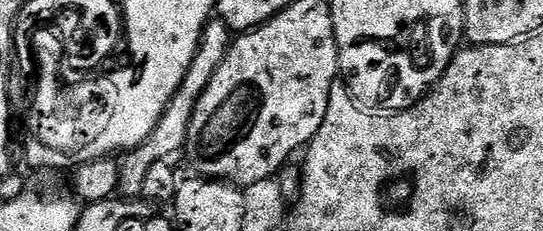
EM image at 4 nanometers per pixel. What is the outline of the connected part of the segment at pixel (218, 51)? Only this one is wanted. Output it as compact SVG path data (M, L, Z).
M219 21L209 22L208 26L204 28L204 36L200 38L200 49L197 51L194 61L182 81L182 85L174 93L172 100L166 105L166 109L162 113L154 133L150 133L150 137L146 137L146 141L141 147L136 147L133 151L127 152L119 160L120 185L118 191L123 198L141 198L142 184L147 171L150 169L150 165L165 162L169 157L172 157L168 155L174 154L175 151L177 153L183 152L194 109L198 105L206 85L210 85L210 77L214 77L218 65L222 65L224 55L228 52L229 46L230 32L228 26Z

